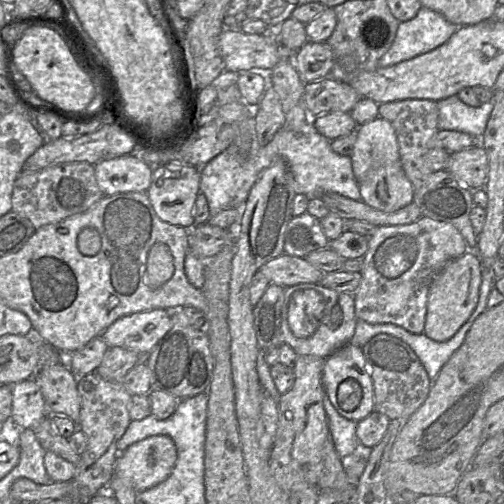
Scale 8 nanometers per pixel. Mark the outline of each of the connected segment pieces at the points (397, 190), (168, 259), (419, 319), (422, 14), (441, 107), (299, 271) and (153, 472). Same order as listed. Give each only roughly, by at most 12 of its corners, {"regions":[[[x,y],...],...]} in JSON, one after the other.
{"regions":[[[379,116],[358,126],[350,158],[361,200],[413,202],[397,136]],[[169,246],[148,252],[145,284],[156,289],[174,273]],[[421,216],[369,238],[355,315],[424,331],[433,278],[468,246]],[[422,6],[379,59],[389,67],[446,43],[458,28]],[[457,95],[437,101],[438,130],[481,139],[492,101],[473,107]],[[282,253],[259,269],[282,287],[319,283],[324,272]],[[167,435],[118,454],[115,474],[136,492],[166,480],[177,461]]]}

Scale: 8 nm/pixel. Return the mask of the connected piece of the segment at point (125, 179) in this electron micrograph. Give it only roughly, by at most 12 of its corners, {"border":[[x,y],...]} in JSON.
{"border":[[135,154],[94,165],[104,195],[147,192],[153,168]]}

